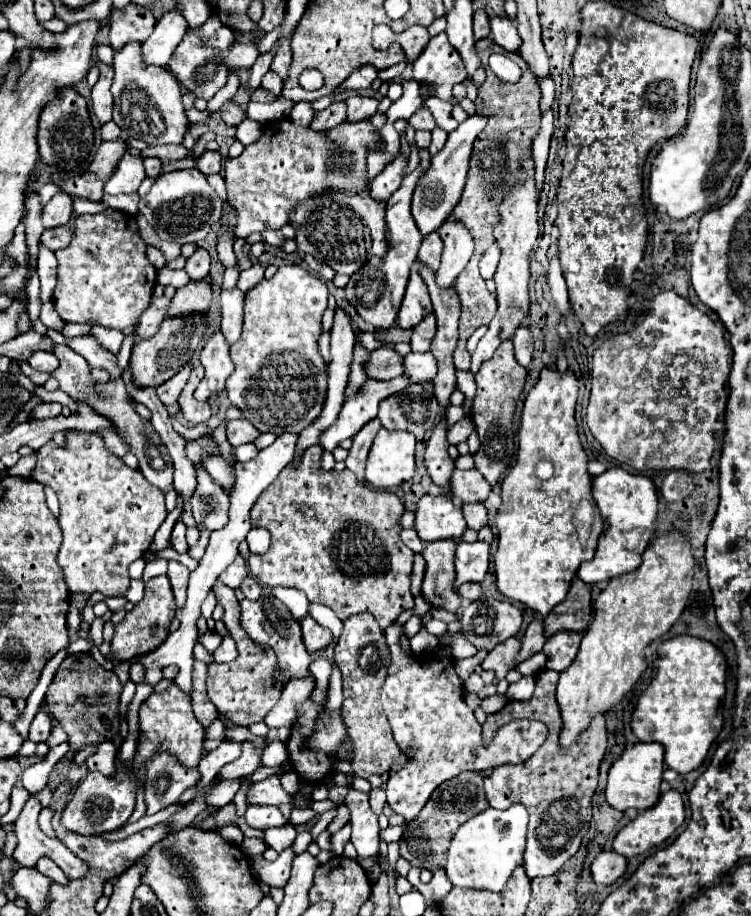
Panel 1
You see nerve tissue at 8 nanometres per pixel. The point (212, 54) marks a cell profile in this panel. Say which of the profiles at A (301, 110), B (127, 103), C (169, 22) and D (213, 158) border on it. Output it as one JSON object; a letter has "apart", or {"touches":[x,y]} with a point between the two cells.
{"A":"apart","B":{"touches":[175,77]},"C":{"touches":[176,47]},"D":"apart"}

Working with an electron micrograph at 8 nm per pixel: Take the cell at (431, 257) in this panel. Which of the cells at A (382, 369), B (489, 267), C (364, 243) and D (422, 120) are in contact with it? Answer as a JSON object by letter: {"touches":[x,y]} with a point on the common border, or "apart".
{"A":"apart","B":"apart","C":"apart","D":"apart"}

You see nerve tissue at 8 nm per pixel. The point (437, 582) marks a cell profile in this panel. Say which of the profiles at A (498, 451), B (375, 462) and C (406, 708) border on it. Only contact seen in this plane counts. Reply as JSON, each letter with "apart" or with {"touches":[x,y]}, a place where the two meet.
{"A":"apart","B":"apart","C":"apart"}

